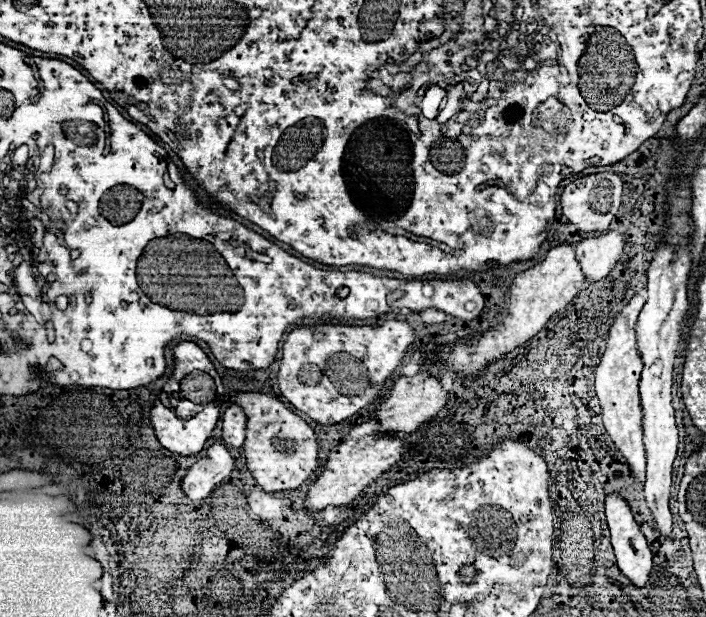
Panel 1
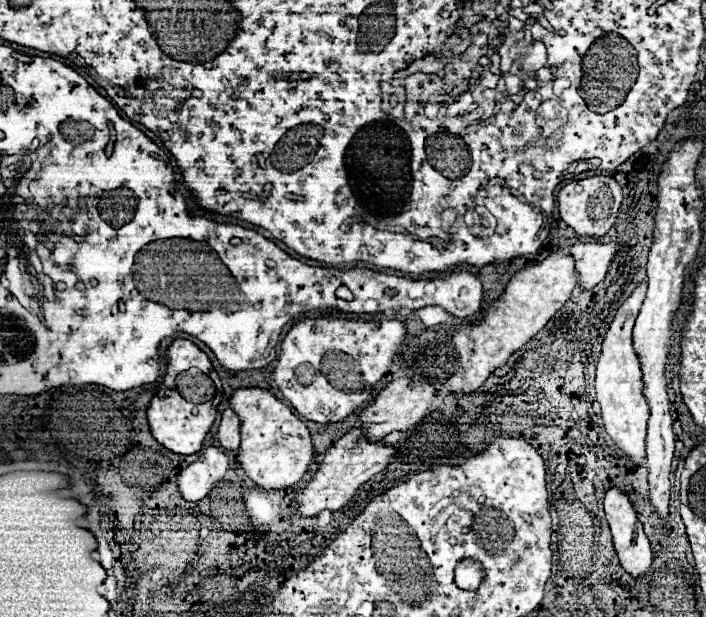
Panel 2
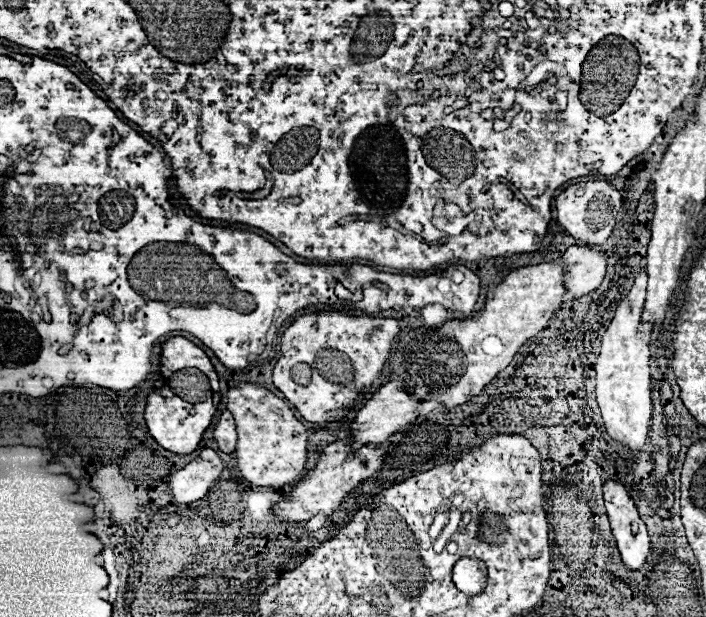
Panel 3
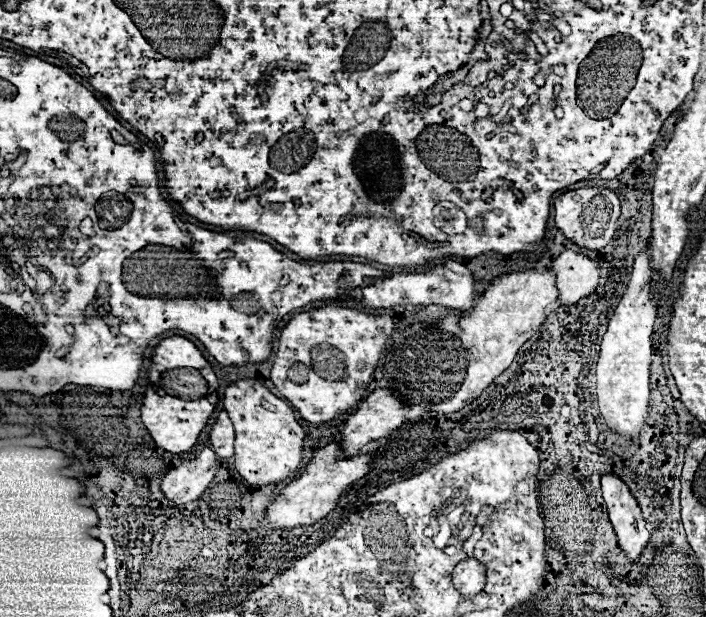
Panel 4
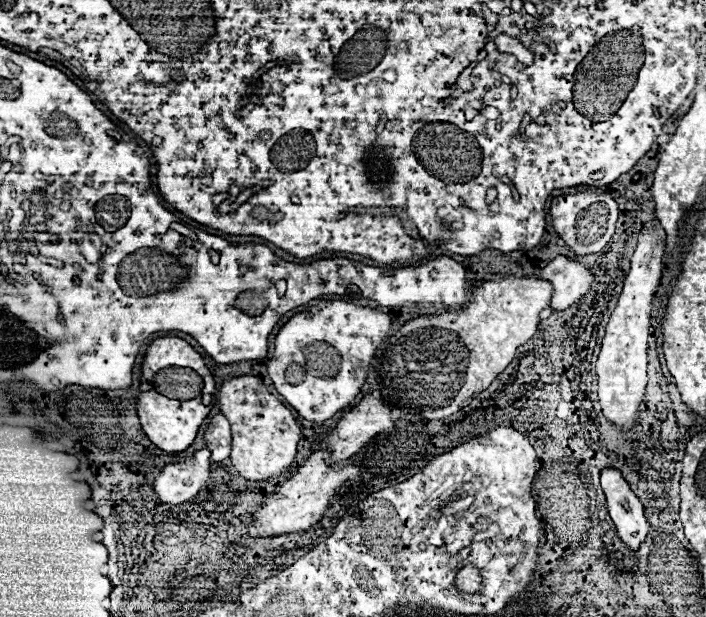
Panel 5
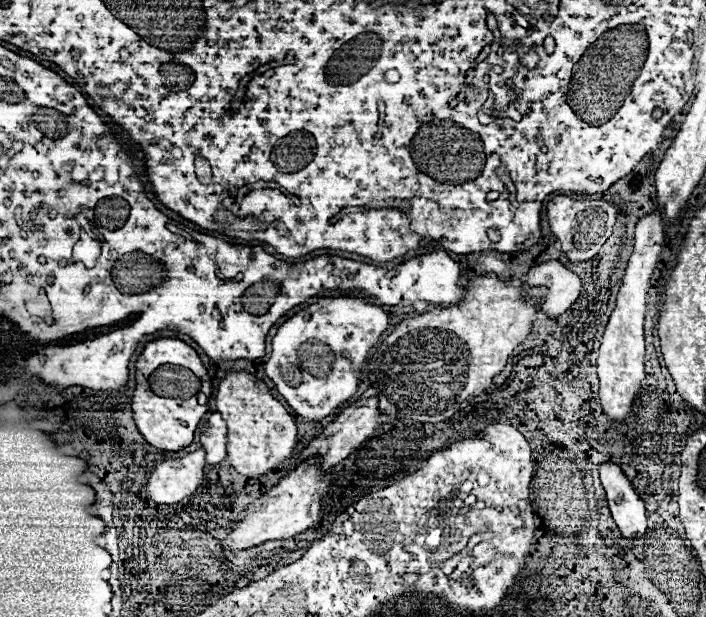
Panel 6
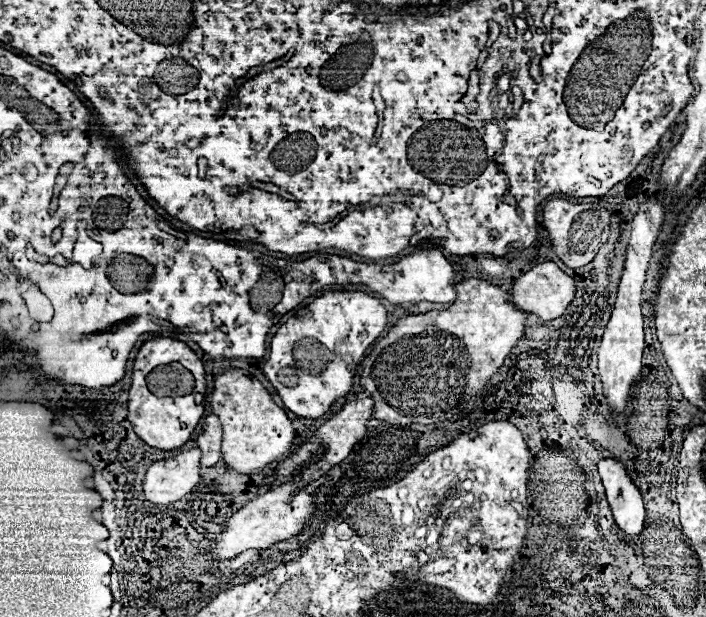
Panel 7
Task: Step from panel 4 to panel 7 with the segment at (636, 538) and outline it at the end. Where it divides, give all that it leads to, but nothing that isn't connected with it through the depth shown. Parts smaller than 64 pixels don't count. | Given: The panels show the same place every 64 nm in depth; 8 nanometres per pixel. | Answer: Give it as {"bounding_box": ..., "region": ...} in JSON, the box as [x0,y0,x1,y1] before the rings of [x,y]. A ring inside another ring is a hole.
{"bounding_box":[598,458,646,536],"region":[[[606,458],[598,462],[598,472],[620,530],[624,530],[628,536],[640,534],[644,530],[646,510],[642,504],[640,490],[634,486],[624,466],[618,460]]]}

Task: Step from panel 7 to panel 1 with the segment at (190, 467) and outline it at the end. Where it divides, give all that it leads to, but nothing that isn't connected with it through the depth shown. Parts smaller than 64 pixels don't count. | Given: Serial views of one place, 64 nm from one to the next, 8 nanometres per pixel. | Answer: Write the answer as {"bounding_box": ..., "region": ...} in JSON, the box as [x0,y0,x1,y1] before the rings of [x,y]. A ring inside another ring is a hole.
{"bounding_box":[182,444,234,500],"region":[[[214,444],[208,448],[206,456],[198,460],[182,480],[182,490],[190,500],[202,500],[212,494],[212,490],[222,484],[234,470],[234,456],[226,446]]]}

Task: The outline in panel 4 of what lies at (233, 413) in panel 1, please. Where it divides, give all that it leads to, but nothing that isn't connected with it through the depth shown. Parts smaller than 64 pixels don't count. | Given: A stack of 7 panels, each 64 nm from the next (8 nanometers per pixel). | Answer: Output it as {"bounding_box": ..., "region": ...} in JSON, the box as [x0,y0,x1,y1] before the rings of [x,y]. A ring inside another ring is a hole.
{"bounding_box":[210,410,234,458],"region":[[[224,410],[218,414],[210,430],[210,444],[218,458],[230,458],[234,454],[234,428]]]}

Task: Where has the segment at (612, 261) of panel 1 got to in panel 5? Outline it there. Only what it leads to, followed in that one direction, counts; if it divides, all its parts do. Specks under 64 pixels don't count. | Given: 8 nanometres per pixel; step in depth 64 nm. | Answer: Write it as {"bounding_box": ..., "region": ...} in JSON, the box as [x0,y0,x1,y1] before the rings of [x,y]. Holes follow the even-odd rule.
{"bounding_box":[540,256,594,312],"region":[[[570,256],[554,258],[542,268],[540,276],[548,278],[554,286],[554,296],[550,306],[556,312],[570,308],[584,294],[588,294],[594,280],[594,274],[588,270],[588,266],[582,262],[576,262]]]}

